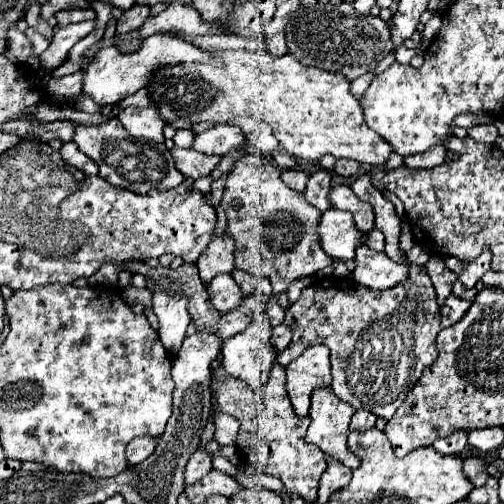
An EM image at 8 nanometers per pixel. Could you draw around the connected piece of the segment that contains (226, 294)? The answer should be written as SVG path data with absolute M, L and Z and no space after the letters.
M216 275L212 279L212 283L208 285L208 295L210 295L210 303L220 311L220 313L228 313L234 311L242 305L244 295L240 293L240 287L236 285L236 281L230 275Z

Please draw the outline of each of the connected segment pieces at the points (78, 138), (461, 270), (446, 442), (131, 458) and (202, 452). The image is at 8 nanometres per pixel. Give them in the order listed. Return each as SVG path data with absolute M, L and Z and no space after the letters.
M110 119L100 125L76 125L72 141L80 151L84 151L92 161L98 163L98 175L114 187L144 195L152 189L174 189L184 181L184 175L176 171L174 159L164 143L154 143L132 135L128 139L128 131L118 123L118 119Z
M484 249L482 255L474 261L460 261L454 257L444 257L444 265L458 275L458 279L464 283L466 289L472 289L482 279L482 275L490 269L490 257L492 257L490 251Z
M456 431L448 437L442 437L440 441L434 441L434 449L442 455L460 455L464 449L466 449L466 439L468 439L468 433L464 431Z
M138 437L138 439L132 439L132 443L126 447L128 463L130 465L142 463L156 449L156 441L158 441L158 437Z
M196 449L186 465L186 485L196 483L212 469L212 455L206 449Z

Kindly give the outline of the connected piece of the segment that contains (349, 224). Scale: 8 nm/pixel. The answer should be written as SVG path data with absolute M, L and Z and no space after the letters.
M330 209L322 213L318 233L322 249L336 261L354 259L356 249L364 243L364 233L356 229L352 215L340 209Z

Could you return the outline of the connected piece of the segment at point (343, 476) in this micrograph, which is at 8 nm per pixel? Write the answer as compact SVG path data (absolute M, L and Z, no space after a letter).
M326 459L326 463L328 463L328 469L326 469L324 475L320 477L318 499L316 499L318 503L326 503L328 497L330 497L334 491L346 487L346 485L350 483L350 477L352 477L352 471L346 469L344 465L340 465L338 461Z

